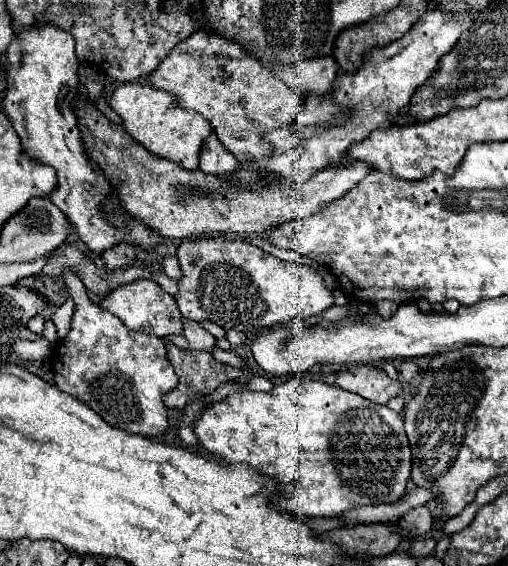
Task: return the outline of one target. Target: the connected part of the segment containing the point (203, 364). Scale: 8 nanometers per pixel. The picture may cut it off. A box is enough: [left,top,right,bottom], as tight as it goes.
[163,345,237,407]

